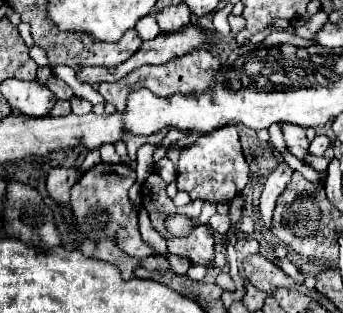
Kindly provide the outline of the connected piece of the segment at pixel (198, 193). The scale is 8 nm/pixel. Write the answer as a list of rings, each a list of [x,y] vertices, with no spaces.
[[[234,125],[214,131],[214,135],[202,135],[194,145],[182,149],[178,161],[176,185],[180,191],[188,191],[192,199],[224,203],[232,201],[248,183],[248,163],[242,155],[238,131]]]

